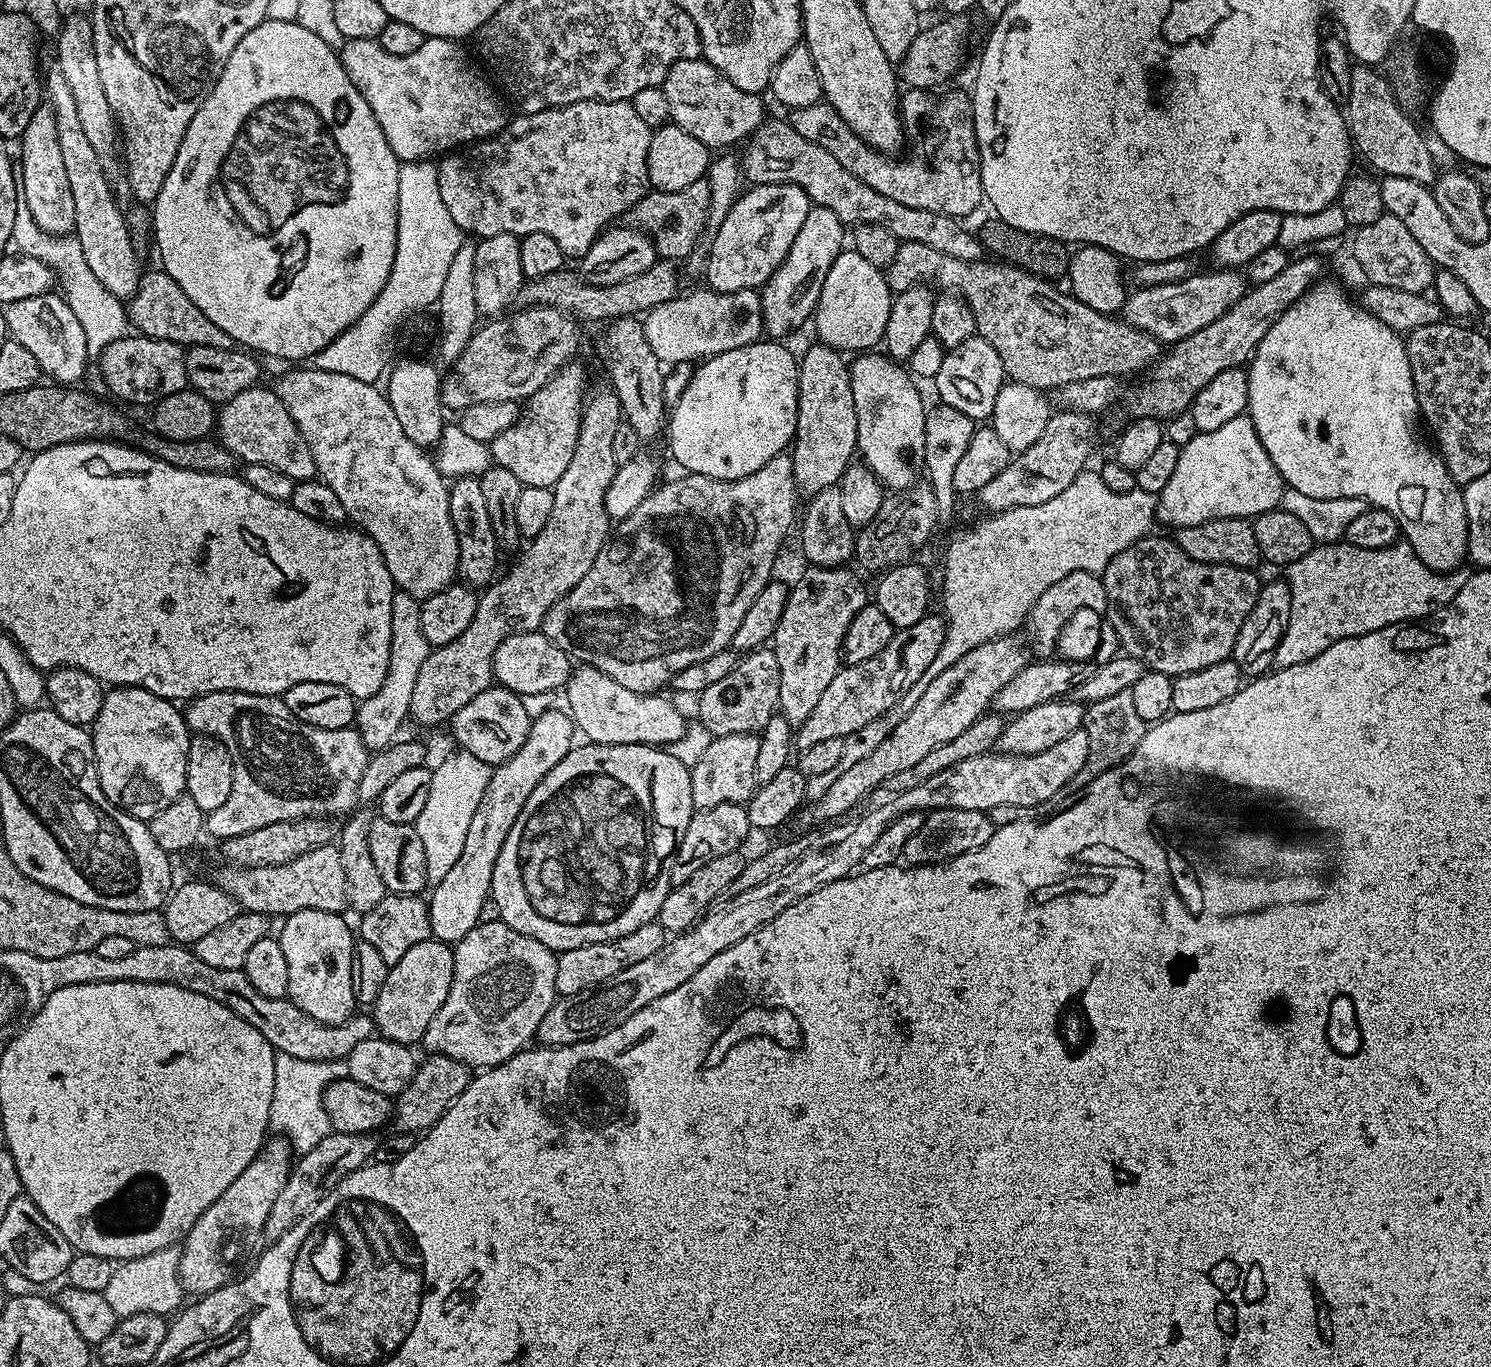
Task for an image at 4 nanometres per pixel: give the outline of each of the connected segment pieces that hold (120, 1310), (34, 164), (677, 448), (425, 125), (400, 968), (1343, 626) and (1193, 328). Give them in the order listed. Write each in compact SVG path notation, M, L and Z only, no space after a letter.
M171 1244L162 1250L154 1250L154 1254L117 1263L103 1294L118 1318L147 1312L171 1317L186 1300L184 1287L180 1285L180 1248Z
M37 106L30 114L30 123L19 136L20 164L18 160L18 185L22 202L30 206L30 214L42 230L55 236L69 235L75 229L74 193L66 178L66 165L62 159L62 149L58 147L58 122L54 122L54 110L47 106Z
M761 338L755 344L738 346L738 350L709 356L693 371L690 384L682 390L678 402L671 405L666 420L668 448L685 473L719 480L746 478L746 474L762 470L770 458L781 455L791 445L798 426L800 366L797 353L782 345L775 339Z
M429 36L422 42L422 46L418 46L418 50L414 50L414 54L401 56L386 54L379 40L345 40L339 49L338 55L346 74L350 76L350 82L354 82L362 98L370 102L370 110L374 110L374 118L378 118L378 126L382 126L382 134L386 134L386 142L390 150L394 150L397 160L411 162L440 158L453 150L495 136L504 129L506 115L496 97L497 89L492 89L472 69L471 62L464 57L460 47L455 40Z
M429 938L406 950L405 956L389 967L386 982L370 1008L374 1028L379 1035L409 1046L419 1045L423 1041L430 1022L434 1022L434 1014L442 1010L446 994L450 994L450 982L454 978L452 950L453 945Z
M1343 542L1320 544L1314 546L1306 558L1298 558L1298 562L1287 565L1286 572L1290 586L1290 622L1286 626L1286 634L1282 634L1282 642L1278 642L1278 650L1274 650L1276 668L1310 662L1310 658L1318 658L1326 646L1334 646L1334 642L1342 638L1370 634L1386 626L1406 624L1409 620L1423 620L1425 616L1449 604L1454 594L1466 586L1469 578L1469 573L1464 570L1430 570L1430 566L1426 566L1426 562L1422 562L1422 558L1418 558L1418 554L1414 554L1406 542L1397 542L1382 550L1362 550Z
M1220 268L1216 272L1193 274L1184 280L1162 286L1137 287L1129 291L1122 309L1122 318L1138 330L1146 330L1161 345L1171 346L1190 334L1198 334L1205 326L1210 326L1217 318L1222 318L1238 298L1246 291L1246 280L1239 271L1231 268Z

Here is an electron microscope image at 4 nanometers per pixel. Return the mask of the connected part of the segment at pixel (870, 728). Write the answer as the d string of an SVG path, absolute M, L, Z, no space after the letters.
M1085 470L1078 474L1078 478L1074 478L1074 482L1070 482L1070 486L1066 486L1066 490L1062 490L1062 494L1050 498L1050 502L1042 502L1042 506L1018 506L1005 512L993 511L985 515L988 516L985 520L978 521L969 532L954 537L948 553L944 556L942 616L946 621L946 626L945 640L941 648L931 659L930 666L927 666L922 676L902 694L890 710L886 710L878 718L871 719L866 726L861 726L858 730L844 736L841 760L829 771L809 777L807 799L812 802L820 800L822 794L830 788L831 783L835 783L843 771L850 770L855 763L869 755L883 739L888 738L890 730L894 730L894 726L898 726L898 722L902 722L902 718L906 718L906 714L914 710L926 686L930 686L930 682L934 682L934 678L938 678L942 670L954 666L954 662L958 662L962 654L970 654L974 646L985 644L987 640L1015 633L1017 631L1015 628L1019 624L1021 627L1027 621L1028 611L1034 606L1034 602L1038 602L1038 598L1046 590L1050 590L1054 582L1062 582L1066 574L1075 572L1103 573L1105 566L1118 554L1122 554L1126 546L1149 535L1153 529L1152 524L1155 525L1156 522L1158 500L1157 493L1142 491L1138 487L1134 491L1126 492L1110 490L1110 486L1102 482L1099 471Z

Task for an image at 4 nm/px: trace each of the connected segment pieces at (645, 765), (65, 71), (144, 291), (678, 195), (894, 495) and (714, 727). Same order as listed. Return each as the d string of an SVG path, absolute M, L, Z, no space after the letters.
M584 742L573 747L572 751L534 786L534 794L526 798L526 806L522 806L522 814L518 814L518 822L506 834L506 843L502 845L502 854L498 854L498 862L494 862L494 878L492 879L491 897L498 902L501 920L510 925L518 934L526 934L542 946L551 948L559 954L566 950L574 950L578 946L586 946L594 942L606 942L614 938L622 938L622 934L630 934L630 930L638 930L638 926L653 923L662 910L662 902L666 902L668 889L672 887L670 870L672 859L676 856L676 847L680 844L682 834L686 834L686 826L690 826L690 818L694 811L690 798L690 778L692 773L686 765L678 762L671 751L651 744L594 744Z
M72 14L60 28L60 37L56 40L56 60L60 63L58 75L70 85L74 93L74 103L78 106L78 118L82 121L82 130L86 133L86 142L94 146L94 154L101 158L117 155L118 129L116 119L112 117L110 102L106 102L106 90L102 90L102 78L98 75L98 58L94 54L92 21L87 15Z
M145 271L140 278L140 286L126 304L128 319L131 327L141 336L148 336L151 340L165 340L185 346L218 346L219 348L233 347L233 340L226 330L221 330L215 322L210 322L190 298L186 298L186 290L174 282L167 272Z
M707 179L690 182L686 190L677 192L658 192L649 190L638 203L626 214L631 227L639 228L652 239L659 259L673 262L687 261L692 255L700 235L708 228L708 211L710 210L710 186Z
M917 482L908 488L893 491L885 495L874 522L855 533L855 563L860 563L862 567L876 572L875 574L895 568L898 564L907 564L915 557L912 555L931 538L936 524L938 525L936 499L931 484Z
M765 646L741 655L734 670L730 670L726 678L714 682L714 686L706 686L698 700L698 722L710 730L713 738L726 734L760 734L780 706L780 671L775 651Z

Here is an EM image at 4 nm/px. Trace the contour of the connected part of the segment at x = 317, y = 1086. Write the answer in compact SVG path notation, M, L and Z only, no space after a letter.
M277 1052L274 1062L274 1098L270 1102L268 1123L273 1133L287 1141L293 1153L303 1154L314 1150L314 1146L318 1146L318 1142L322 1142L322 1138L332 1131L332 1123L324 1109L324 1091L330 1082L343 1080L347 1074L347 1059L307 1060Z

